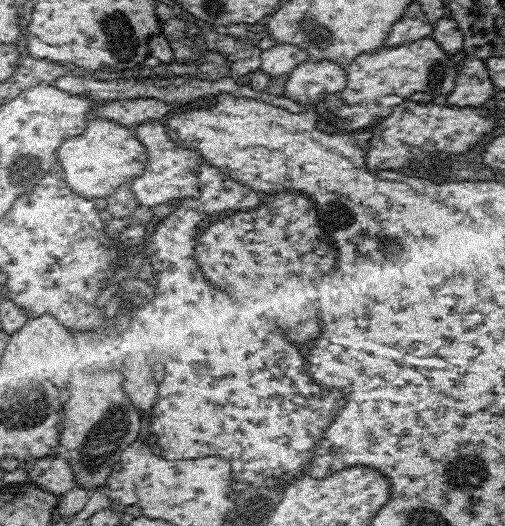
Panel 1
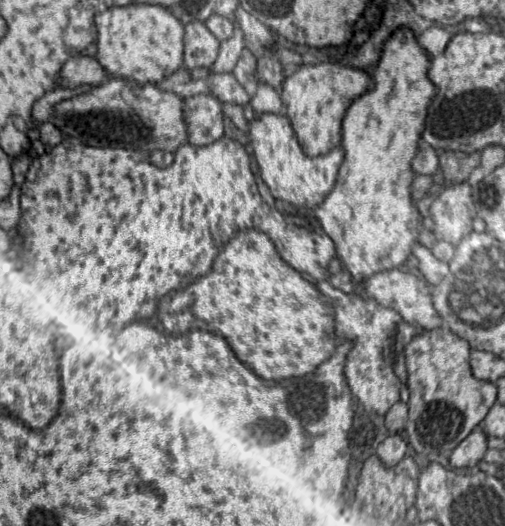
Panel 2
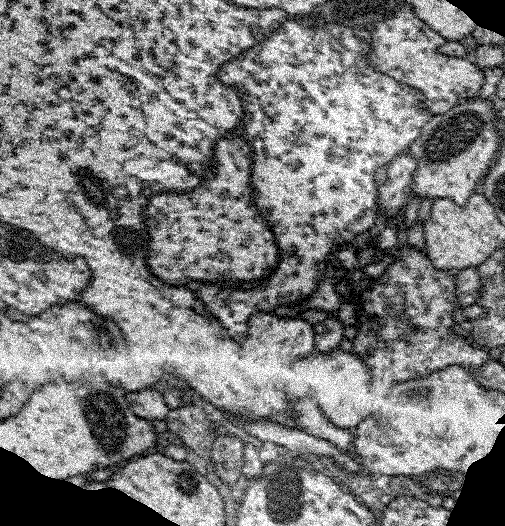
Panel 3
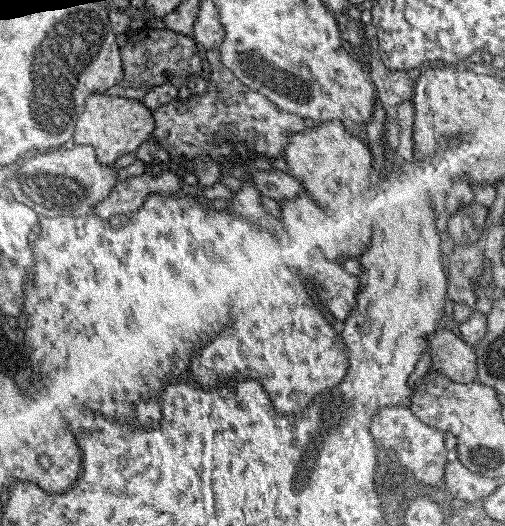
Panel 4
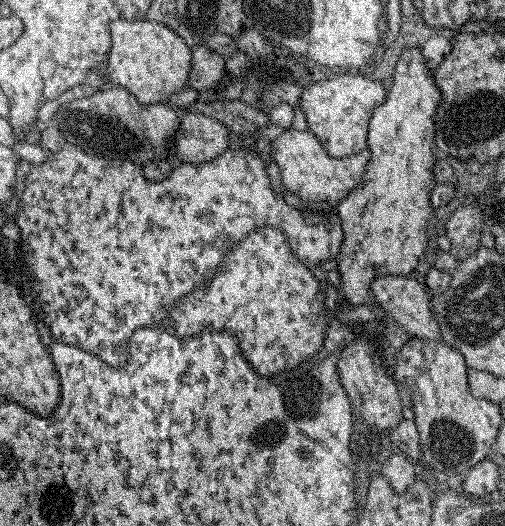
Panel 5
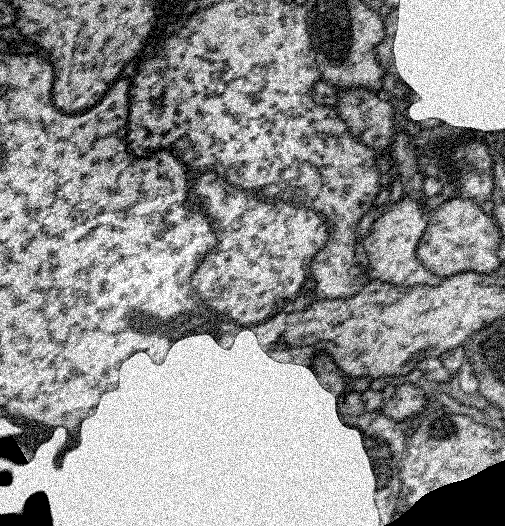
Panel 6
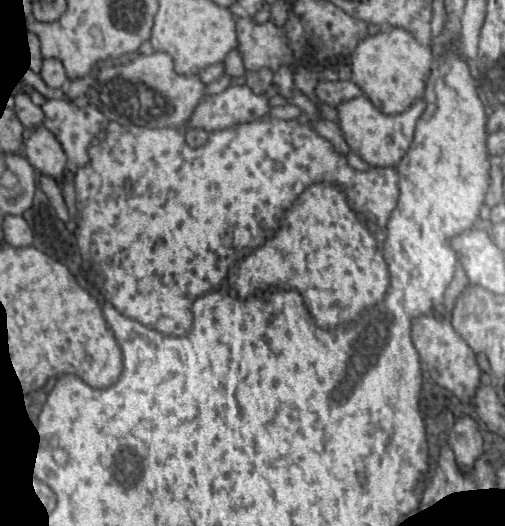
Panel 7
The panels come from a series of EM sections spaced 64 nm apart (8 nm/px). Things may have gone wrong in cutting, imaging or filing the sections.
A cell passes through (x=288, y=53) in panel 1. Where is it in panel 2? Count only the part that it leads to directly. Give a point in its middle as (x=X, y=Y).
(x=433, y=270)

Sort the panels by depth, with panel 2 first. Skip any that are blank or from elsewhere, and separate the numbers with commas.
2, 5, 6, 7, 4, 3, 1

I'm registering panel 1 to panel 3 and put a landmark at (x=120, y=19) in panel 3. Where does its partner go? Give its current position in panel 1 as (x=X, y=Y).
(x=459, y=406)

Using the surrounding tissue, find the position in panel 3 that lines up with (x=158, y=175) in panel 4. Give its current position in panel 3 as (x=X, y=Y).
(x=385, y=242)

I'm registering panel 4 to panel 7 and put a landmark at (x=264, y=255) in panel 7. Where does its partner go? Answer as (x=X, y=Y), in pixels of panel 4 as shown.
(x=222, y=347)

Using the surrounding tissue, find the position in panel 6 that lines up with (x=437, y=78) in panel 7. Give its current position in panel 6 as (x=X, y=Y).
(x=470, y=288)

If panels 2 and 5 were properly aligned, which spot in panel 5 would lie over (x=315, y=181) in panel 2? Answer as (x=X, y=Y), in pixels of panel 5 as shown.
(x=339, y=180)

